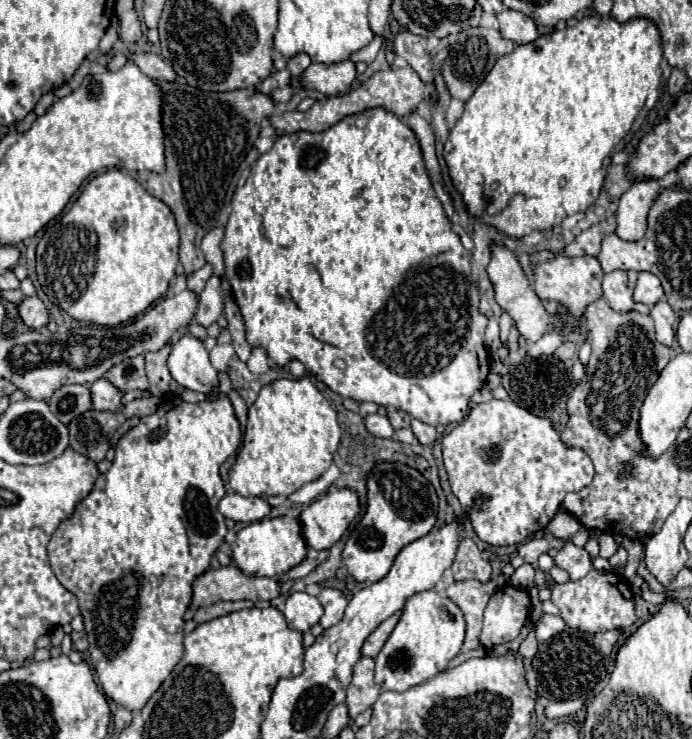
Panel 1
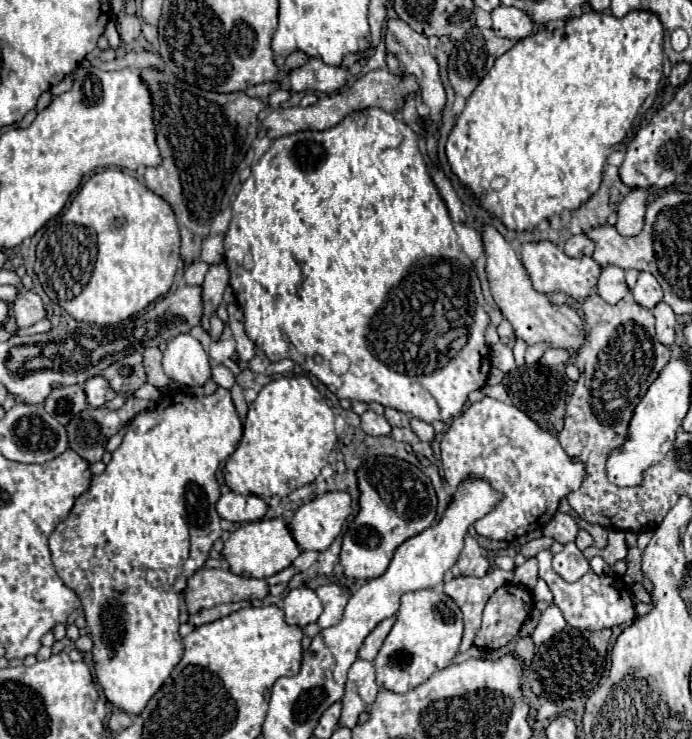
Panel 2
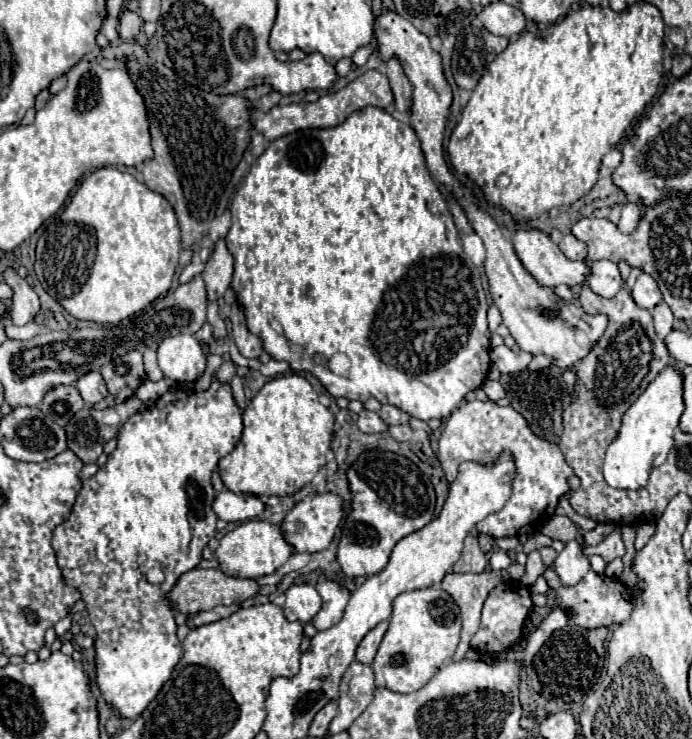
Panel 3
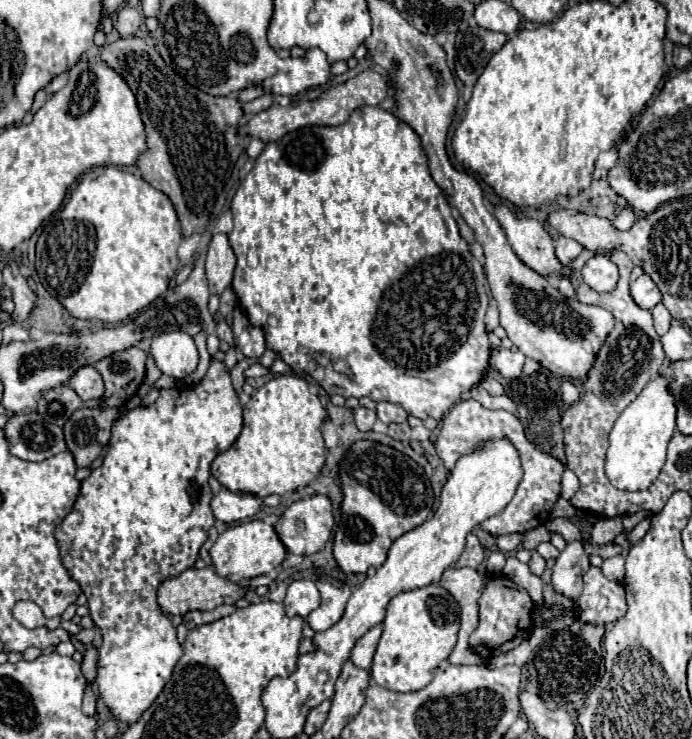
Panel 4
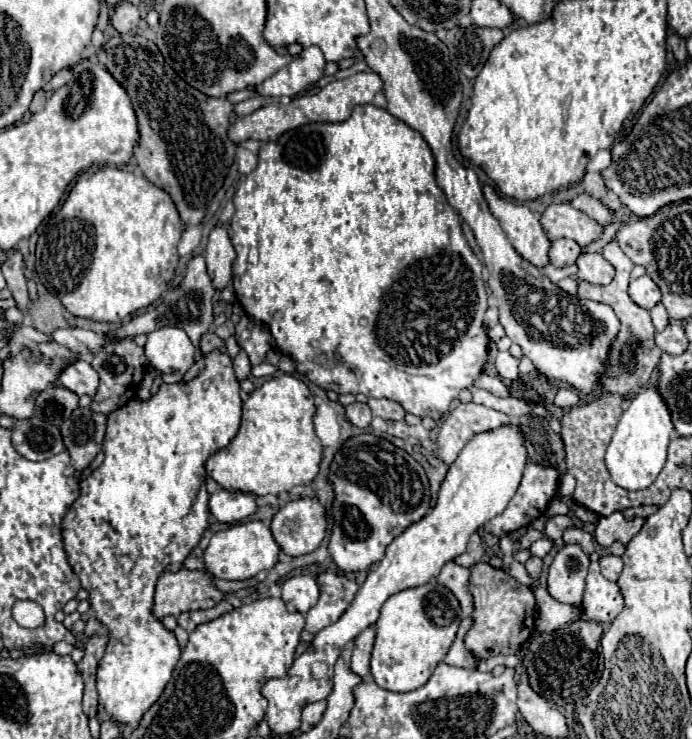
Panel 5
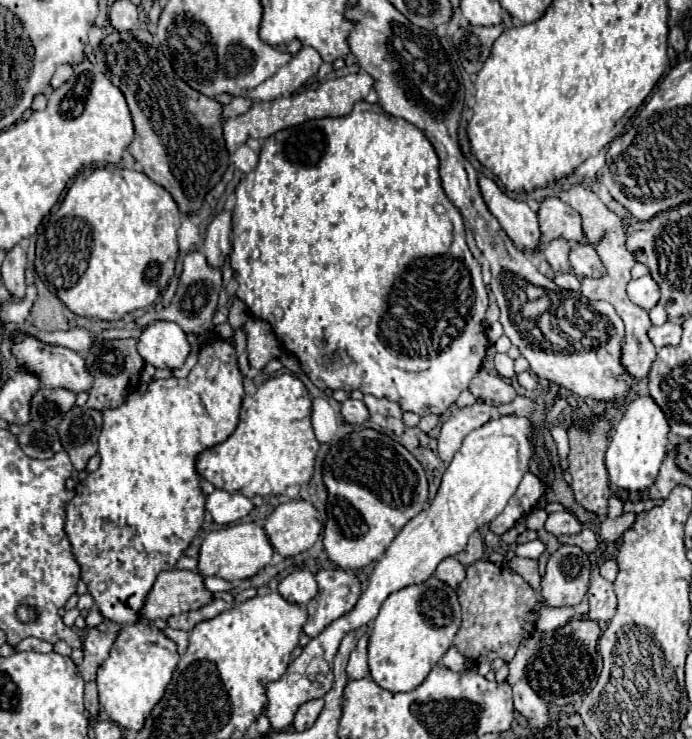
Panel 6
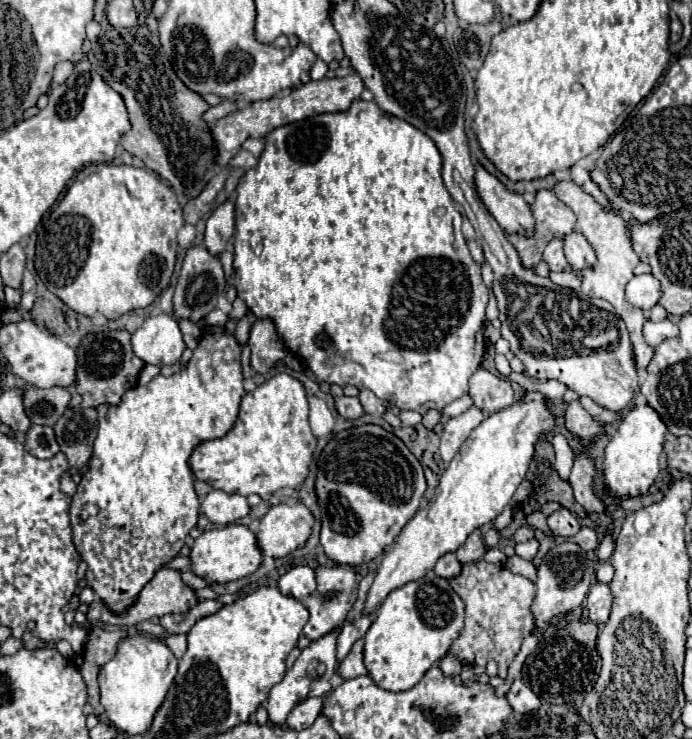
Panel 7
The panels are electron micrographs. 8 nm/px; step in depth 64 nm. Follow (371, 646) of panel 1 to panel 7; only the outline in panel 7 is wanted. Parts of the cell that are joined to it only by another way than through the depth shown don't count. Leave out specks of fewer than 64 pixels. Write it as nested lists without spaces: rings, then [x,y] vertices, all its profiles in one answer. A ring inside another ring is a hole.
[[[358,640],[358,642],[352,646],[352,652],[338,664],[336,672],[338,672],[340,678],[348,680],[348,678],[356,678],[356,676],[364,676],[364,674],[368,674],[366,666],[364,666],[364,660],[362,660],[362,658],[364,658],[364,650],[362,650],[362,646],[364,646],[364,642]]]

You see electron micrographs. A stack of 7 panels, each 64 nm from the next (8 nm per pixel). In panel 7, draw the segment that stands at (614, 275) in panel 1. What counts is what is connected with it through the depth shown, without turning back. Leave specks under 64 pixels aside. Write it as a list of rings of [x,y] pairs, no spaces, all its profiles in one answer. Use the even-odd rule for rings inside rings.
[[[570,232],[568,236],[562,238],[564,240],[564,254],[566,260],[570,262],[570,266],[580,272],[582,268],[588,268],[596,262],[596,254],[592,252],[592,246],[588,244],[588,240],[584,238],[582,232]]]

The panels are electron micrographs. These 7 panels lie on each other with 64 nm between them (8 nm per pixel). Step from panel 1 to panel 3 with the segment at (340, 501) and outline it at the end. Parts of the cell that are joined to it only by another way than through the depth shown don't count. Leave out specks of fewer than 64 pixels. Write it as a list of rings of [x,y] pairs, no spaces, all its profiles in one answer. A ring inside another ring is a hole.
[[[316,494],[316,496],[308,496],[302,502],[298,502],[282,520],[280,528],[284,532],[284,538],[288,540],[288,544],[294,548],[294,552],[320,552],[326,550],[328,544],[332,542],[336,528],[340,524],[340,516],[342,516],[342,502],[336,494]]]

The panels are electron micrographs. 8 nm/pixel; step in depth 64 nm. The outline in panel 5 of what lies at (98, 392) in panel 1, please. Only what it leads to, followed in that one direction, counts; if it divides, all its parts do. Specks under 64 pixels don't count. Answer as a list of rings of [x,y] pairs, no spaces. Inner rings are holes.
[[[78,358],[72,364],[68,364],[64,368],[64,372],[60,372],[60,376],[56,378],[54,384],[72,390],[78,396],[82,396],[82,394],[94,396],[94,392],[98,388],[98,382],[100,380],[98,380],[98,374],[94,372],[94,368],[86,360]]]

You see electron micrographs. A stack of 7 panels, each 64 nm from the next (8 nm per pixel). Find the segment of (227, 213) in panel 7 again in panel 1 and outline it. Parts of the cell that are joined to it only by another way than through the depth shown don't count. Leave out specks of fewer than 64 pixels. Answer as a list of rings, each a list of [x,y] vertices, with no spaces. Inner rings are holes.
[[[212,274],[206,282],[206,288],[202,290],[198,298],[198,312],[196,312],[196,322],[208,328],[212,322],[218,320],[218,316],[224,310],[224,298],[220,290],[220,276]]]

